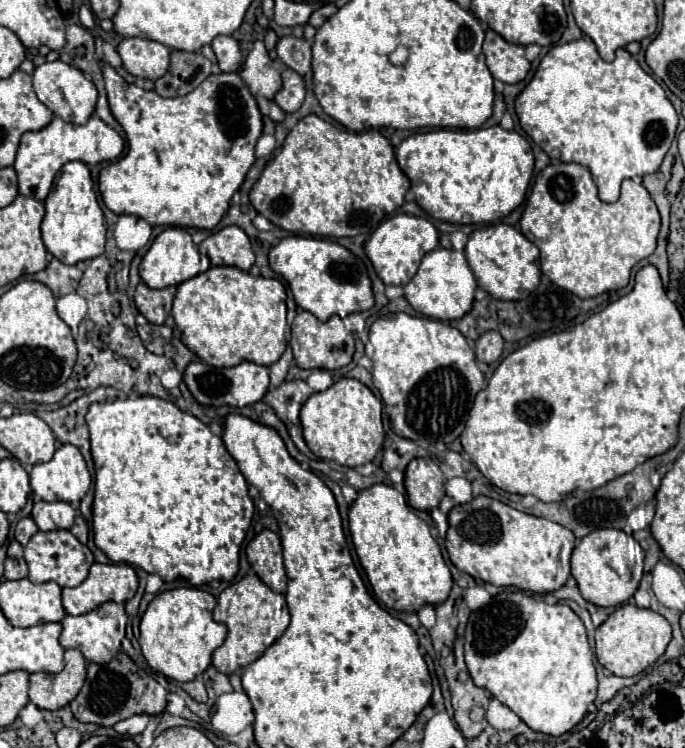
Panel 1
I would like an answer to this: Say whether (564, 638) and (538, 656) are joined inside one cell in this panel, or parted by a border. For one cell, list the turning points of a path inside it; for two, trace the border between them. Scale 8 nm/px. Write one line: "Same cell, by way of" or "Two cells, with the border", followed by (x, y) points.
Same cell, by way of (565, 646)

